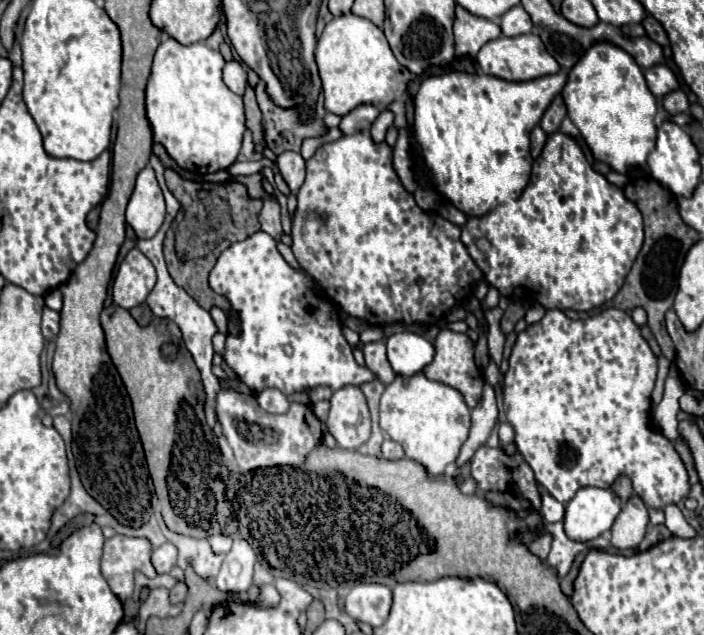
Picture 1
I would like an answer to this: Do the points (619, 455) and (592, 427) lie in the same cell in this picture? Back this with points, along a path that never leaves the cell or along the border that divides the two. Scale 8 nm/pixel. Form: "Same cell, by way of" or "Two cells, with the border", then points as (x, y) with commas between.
Same cell, by way of (612, 459)

